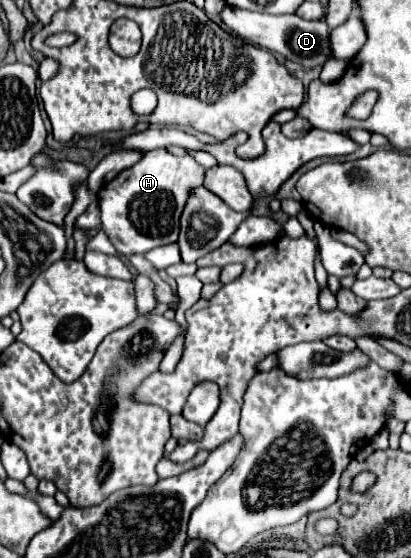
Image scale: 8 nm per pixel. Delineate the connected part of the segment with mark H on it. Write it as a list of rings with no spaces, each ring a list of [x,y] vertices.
[[[165,148],[143,152],[141,160],[103,184],[97,200],[101,208],[103,230],[117,252],[125,256],[149,252],[157,246],[173,244],[179,236],[179,216],[193,188],[201,186],[205,168],[191,154],[173,156]]]

